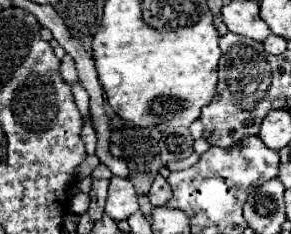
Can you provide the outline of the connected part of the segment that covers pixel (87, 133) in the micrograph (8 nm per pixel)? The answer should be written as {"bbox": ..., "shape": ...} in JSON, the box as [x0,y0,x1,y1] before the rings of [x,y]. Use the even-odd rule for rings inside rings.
{"bbox":[81,122,97,154],"shape":[[[85,122],[83,130],[81,130],[81,138],[83,138],[83,142],[85,142],[87,154],[95,154],[95,146],[97,146],[97,134],[95,134],[95,130],[93,130],[93,126],[91,126],[91,124],[87,124],[87,122]]]}

